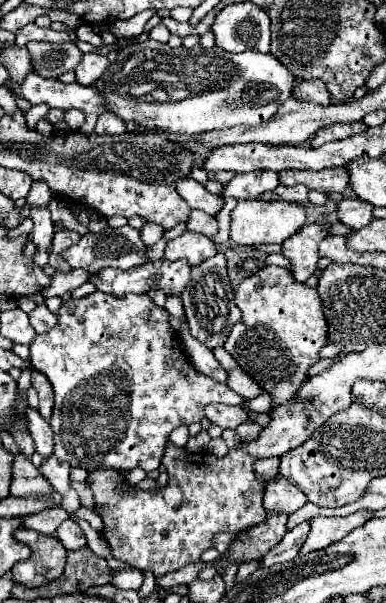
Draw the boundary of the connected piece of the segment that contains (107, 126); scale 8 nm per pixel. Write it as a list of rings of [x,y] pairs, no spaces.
[[[105,113],[105,115],[101,115],[97,119],[95,133],[99,133],[99,135],[115,135],[115,133],[125,133],[125,127],[111,113]]]

